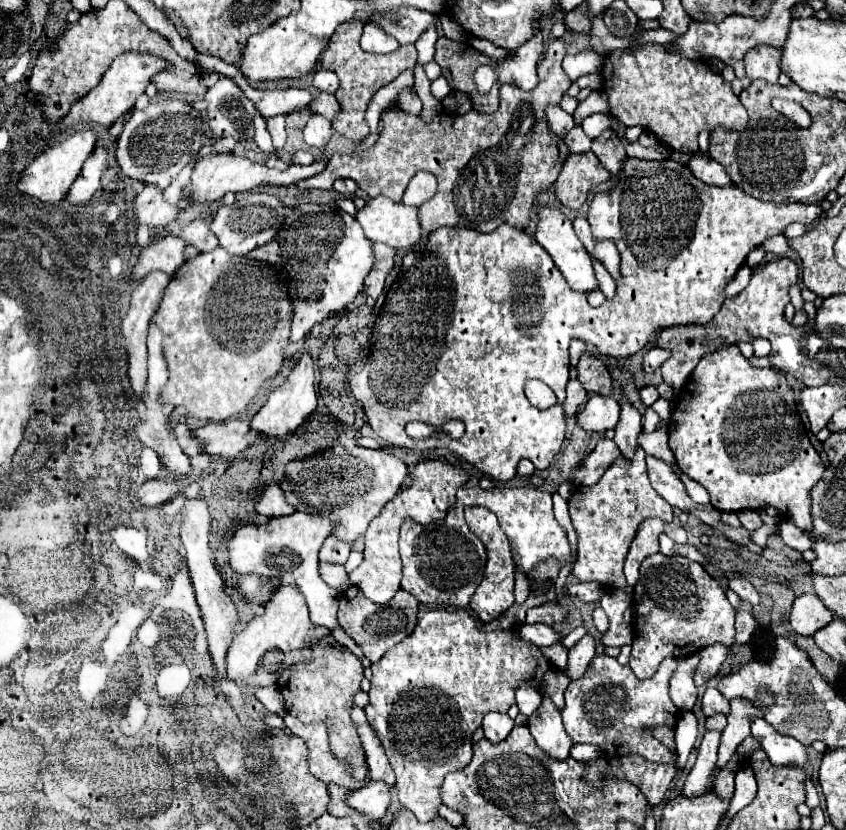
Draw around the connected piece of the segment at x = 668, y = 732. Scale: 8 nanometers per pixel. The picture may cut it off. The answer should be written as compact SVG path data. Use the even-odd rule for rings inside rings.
M666 726L661 728L656 728L653 731L653 736L655 738L661 740L664 744L668 746L668 748L673 748L675 750L675 728L667 728Z

